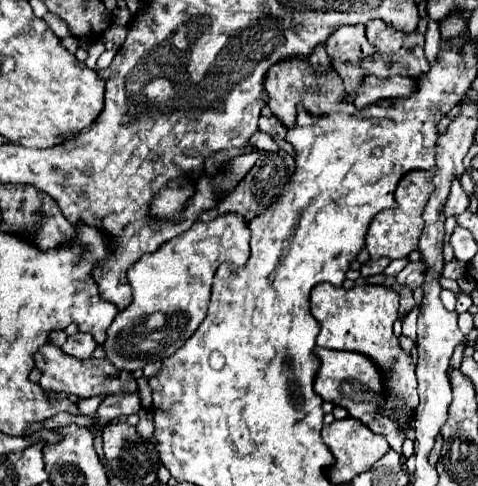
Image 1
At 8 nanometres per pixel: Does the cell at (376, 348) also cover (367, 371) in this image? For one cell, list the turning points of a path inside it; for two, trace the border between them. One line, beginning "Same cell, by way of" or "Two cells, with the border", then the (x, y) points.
Two cells, with the border (316, 346), (336, 351), (361, 353), (371, 358), (379, 366), (386, 390), (383, 414), (395, 419), (399, 426), (402, 427), (403, 434), (407, 438)

